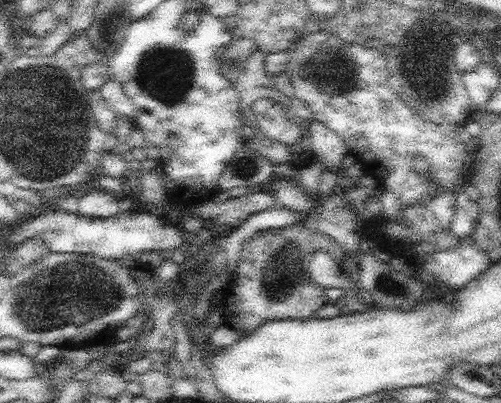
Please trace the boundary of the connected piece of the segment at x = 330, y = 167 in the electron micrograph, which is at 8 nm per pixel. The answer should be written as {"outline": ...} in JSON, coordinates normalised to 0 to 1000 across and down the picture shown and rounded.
{"outline":[[[627,295],[611,303],[619,308],[617,330],[625,342],[625,377],[633,397],[653,424],[681,432],[699,397],[695,357],[677,333],[661,325],[649,308]]]}

